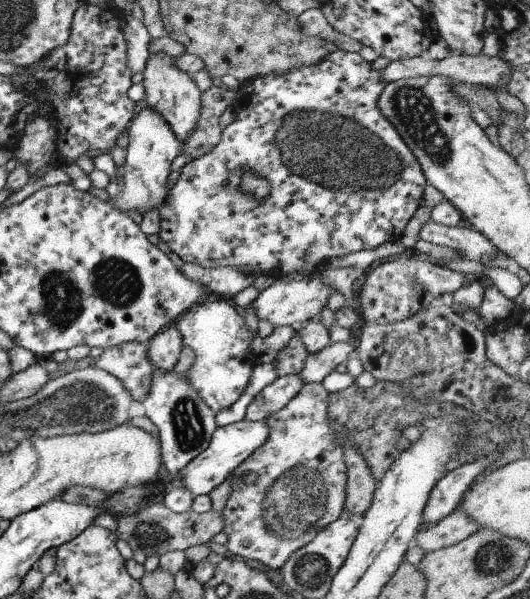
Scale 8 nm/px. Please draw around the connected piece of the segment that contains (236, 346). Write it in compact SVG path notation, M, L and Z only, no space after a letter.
M213 297L191 306L172 325L178 331L182 345L194 354L192 365L182 373L186 383L190 383L212 412L226 410L238 400L248 385L252 368L259 363L257 355L250 349L250 341L255 335L248 330L242 311L231 299Z

